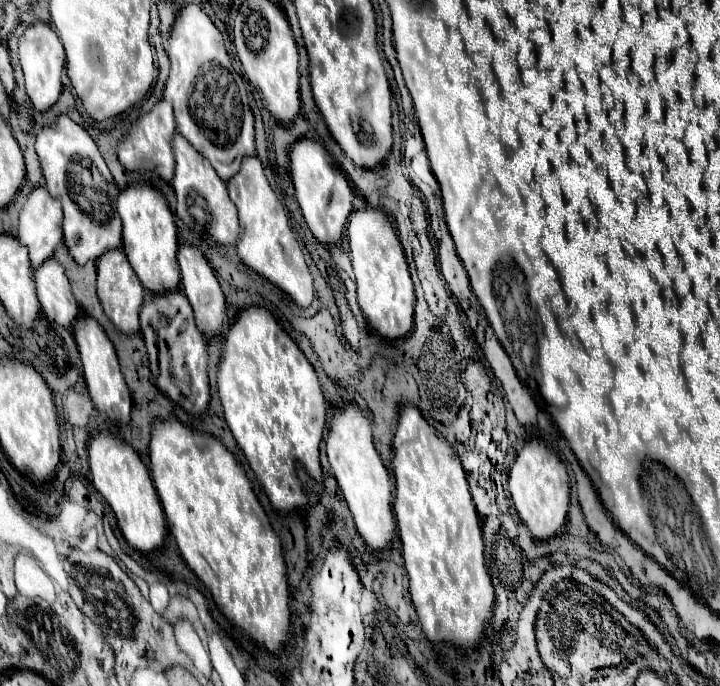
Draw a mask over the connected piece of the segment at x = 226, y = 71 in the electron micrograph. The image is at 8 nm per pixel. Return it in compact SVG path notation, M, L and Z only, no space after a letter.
M188 4L178 12L168 38L168 58L170 76L164 86L164 98L174 106L178 132L216 168L222 180L230 180L238 174L242 158L254 154L254 116L248 106L248 92L232 68L232 56L224 46L222 34L198 4Z

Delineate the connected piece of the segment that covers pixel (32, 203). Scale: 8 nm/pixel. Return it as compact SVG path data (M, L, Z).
M44 186L32 188L20 210L18 240L28 248L32 268L50 258L62 242L62 206Z

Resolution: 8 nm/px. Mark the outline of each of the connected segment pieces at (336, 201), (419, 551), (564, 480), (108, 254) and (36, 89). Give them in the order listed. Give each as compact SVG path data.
M310 136L296 140L290 148L290 178L296 190L296 200L312 234L324 244L340 244L344 224L352 212L352 188L326 148Z
M406 404L398 412L396 434L392 440L394 470L394 516L402 540L402 558L410 578L410 594L420 624L428 640L450 640L460 648L474 648L480 642L486 620L494 606L494 586L484 562L484 542L480 516L474 508L466 474L456 450L426 422L416 404Z
M530 440L524 444L524 448L518 452L512 468L510 468L510 480L508 488L514 500L514 506L518 510L518 516L522 522L530 528L532 536L536 540L548 540L554 538L568 514L568 502L570 502L570 478L566 472L566 466L560 462L560 458L546 446L542 440Z
M120 248L106 250L98 258L98 298L104 306L104 312L114 322L114 326L124 334L136 334L140 330L138 312L144 302L144 286L132 270L126 254Z
M32 22L28 24L28 28L24 30L24 34L18 40L18 58L20 58L20 66L24 70L24 78L26 78L26 92L34 104L36 110L46 112L60 96L62 92L62 68L64 68L64 48L60 38L56 36L54 28L46 22Z

